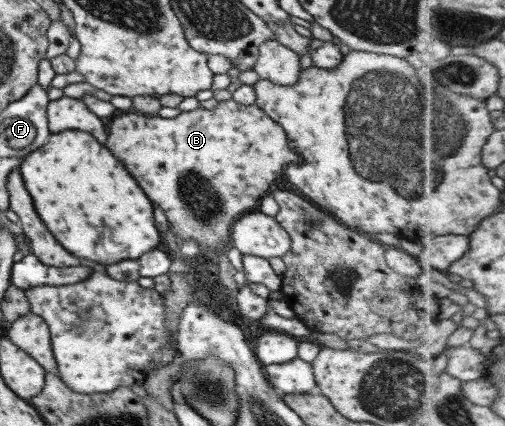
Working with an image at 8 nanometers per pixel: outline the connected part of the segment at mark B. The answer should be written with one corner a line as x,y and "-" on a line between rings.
232,99
217,102
211,110
197,107
180,111
173,118
124,113
111,120
104,146
124,164
144,194
156,202
174,236
181,243
188,240
196,243
198,250
204,250
203,258
213,262
217,252
230,245
232,224
246,213
257,210
270,182
283,173
286,164
298,164
301,160
288,148
285,132
276,121
255,104
246,106

